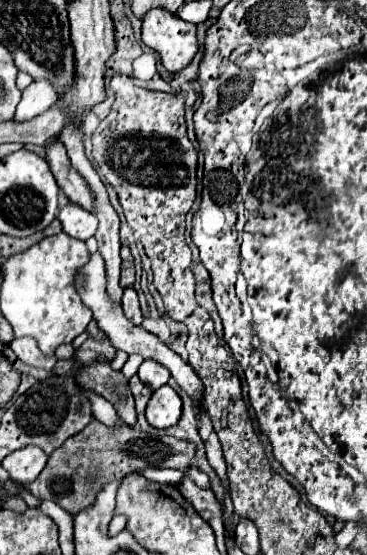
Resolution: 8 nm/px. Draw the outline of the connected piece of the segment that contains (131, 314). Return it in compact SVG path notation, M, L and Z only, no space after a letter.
M128 286L124 290L124 296L122 296L122 310L124 310L124 316L134 322L136 326L142 324L142 312L140 312L140 302L138 302L138 294L132 286Z

